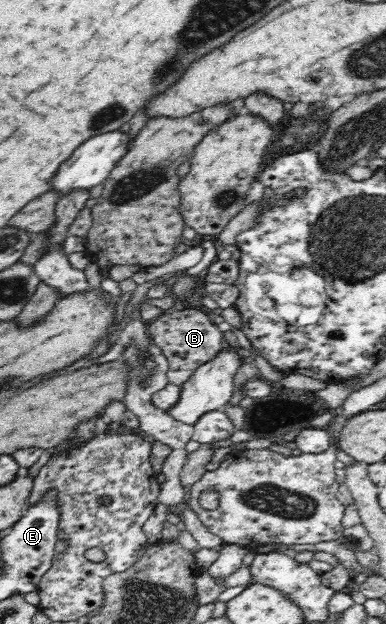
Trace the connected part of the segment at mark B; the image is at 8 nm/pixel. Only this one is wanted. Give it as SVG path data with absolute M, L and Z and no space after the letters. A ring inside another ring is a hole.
M180 309L163 313L147 323L147 332L166 358L169 368L167 378L170 383L181 386L205 361L212 359L222 346L222 332L198 309Z

